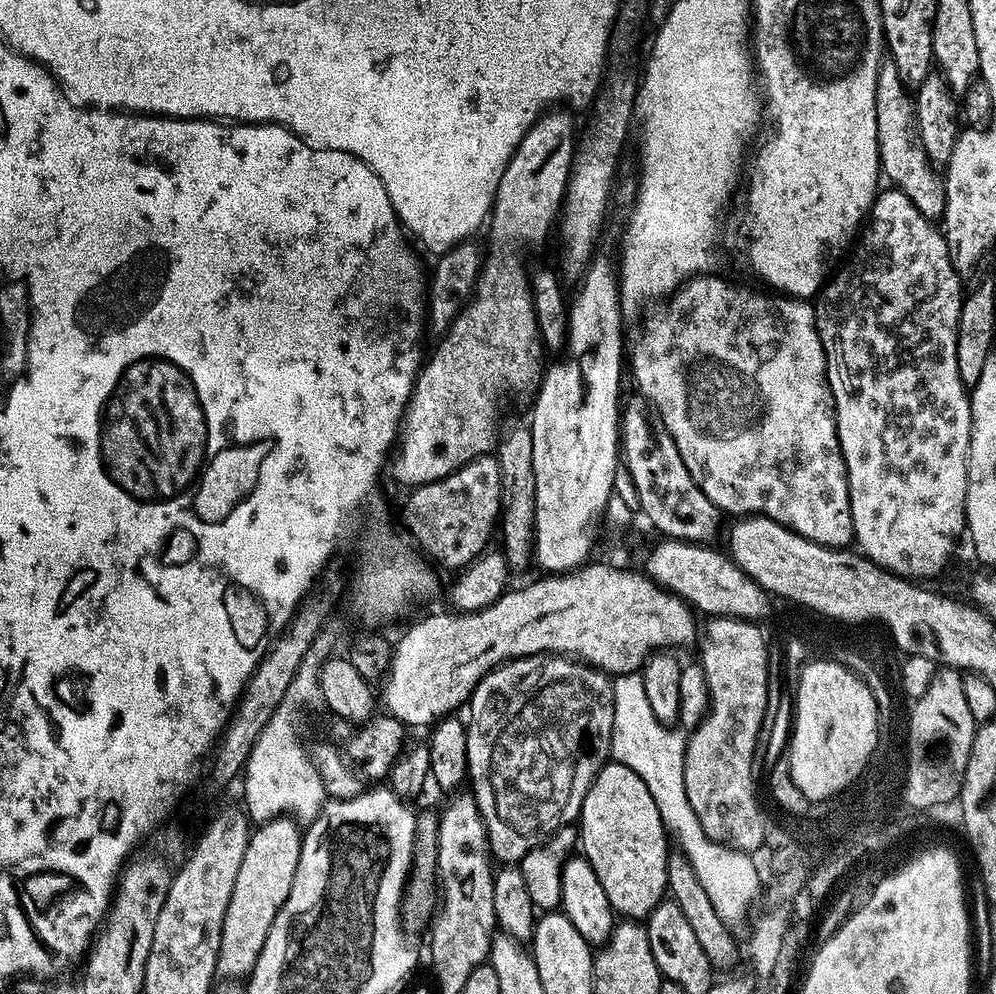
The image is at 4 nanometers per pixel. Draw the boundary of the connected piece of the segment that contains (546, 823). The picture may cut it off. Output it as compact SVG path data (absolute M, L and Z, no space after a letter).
M541 654L538 656L525 656L519 660L507 661L487 672L478 682L470 697L472 713L466 716L466 758L468 759L468 777L472 782L470 791L476 799L478 810L482 814L484 824L488 827L488 851L496 856L505 865L515 865L530 850L537 848L542 842L554 835L559 828L569 827L579 817L580 807L601 768L609 763L609 745L612 743L614 730L614 694L612 693L612 680L607 672L602 672L592 665L583 663L575 658L559 654Z

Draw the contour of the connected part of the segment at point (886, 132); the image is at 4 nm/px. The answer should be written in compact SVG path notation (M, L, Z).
M890 62L880 70L880 81L876 91L878 110L878 142L880 143L880 167L883 175L892 179L891 183L900 189L926 219L936 222L943 217L946 206L946 190L943 175L928 159L919 136L919 120L916 117L916 101L898 70Z

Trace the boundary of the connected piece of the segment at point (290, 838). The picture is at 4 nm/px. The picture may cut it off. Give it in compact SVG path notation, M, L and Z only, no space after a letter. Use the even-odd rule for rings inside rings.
M275 816L272 820L263 821L260 828L251 833L246 846L246 854L242 854L242 866L238 869L238 879L234 882L234 894L230 894L230 906L226 906L226 918L222 922L222 942L218 946L218 962L216 975L223 978L251 976L258 962L258 954L262 954L262 946L266 942L266 934L270 934L270 926L274 926L274 918L278 918L278 910L282 910L282 902L290 898L290 886L294 886L294 870L298 870L300 857L301 825L290 816Z

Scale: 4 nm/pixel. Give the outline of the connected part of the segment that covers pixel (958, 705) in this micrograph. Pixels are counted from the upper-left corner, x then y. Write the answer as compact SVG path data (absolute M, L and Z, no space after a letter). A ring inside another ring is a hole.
M941 667L926 694L911 705L912 713L906 723L906 730L912 733L912 762L906 800L911 800L912 804L948 803L960 795L966 762L970 762L970 746L974 746L978 727L962 691L963 681L964 676L957 669Z

